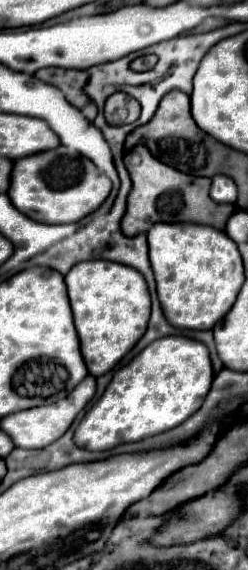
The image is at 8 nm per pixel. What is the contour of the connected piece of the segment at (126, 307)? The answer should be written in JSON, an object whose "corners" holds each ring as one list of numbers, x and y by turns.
{"corners":[[86,261,72,267,66,275,68,297,80,349,90,375,108,373,146,333,150,319,150,293,138,271,110,261]]}

